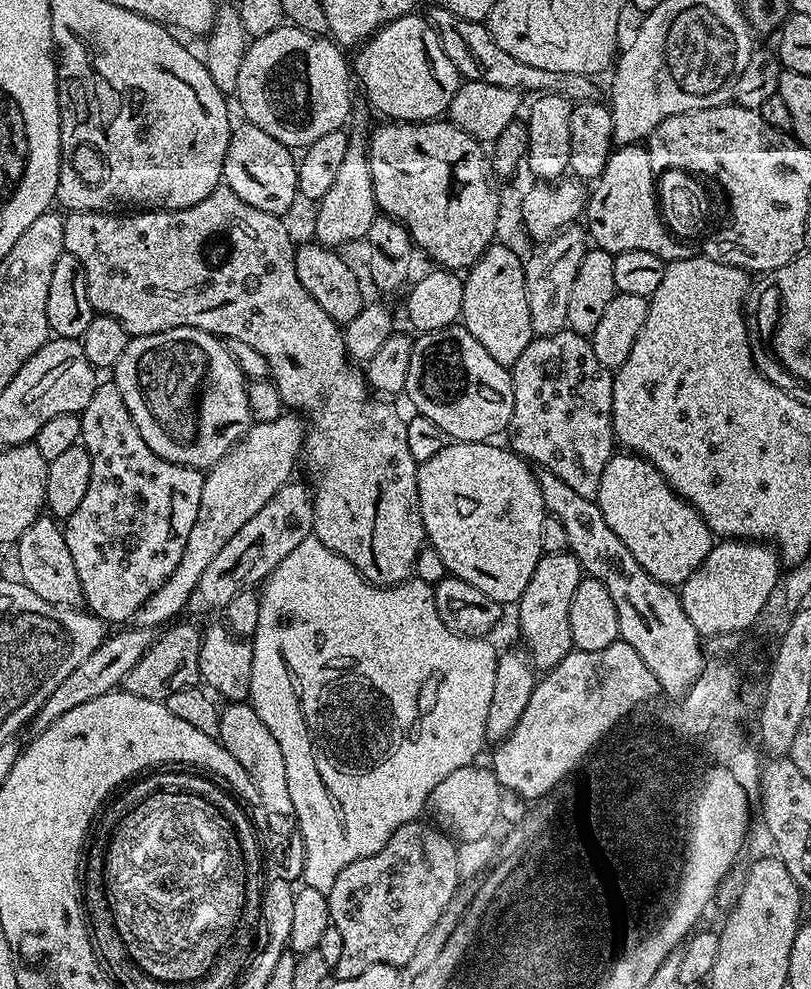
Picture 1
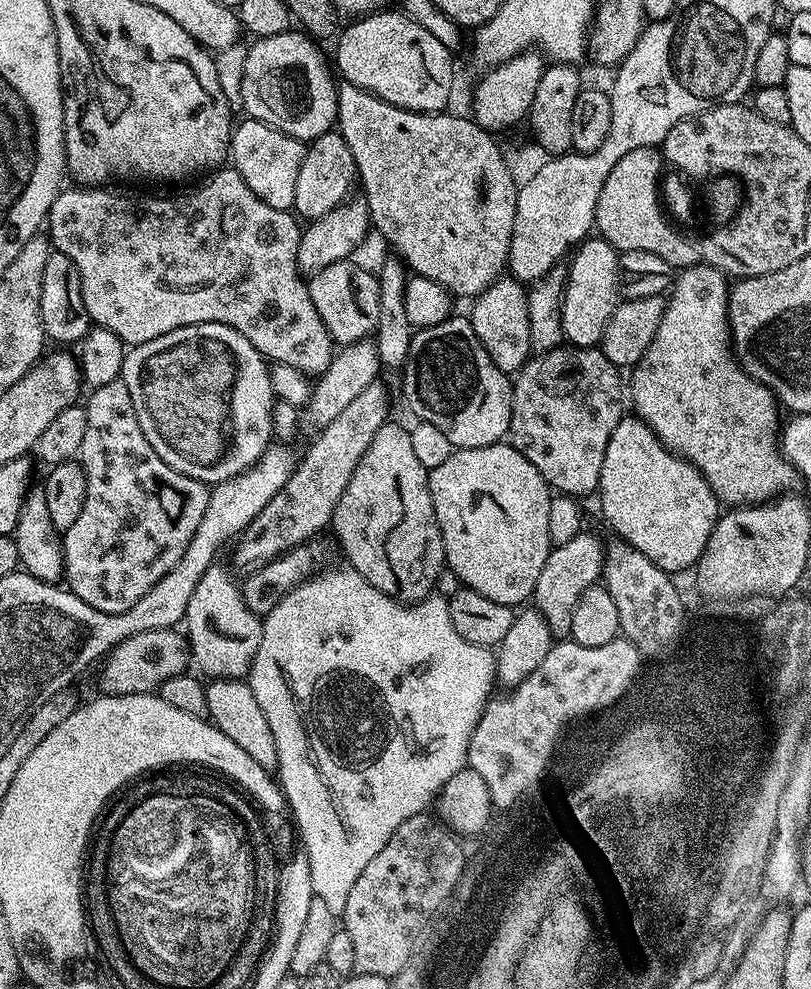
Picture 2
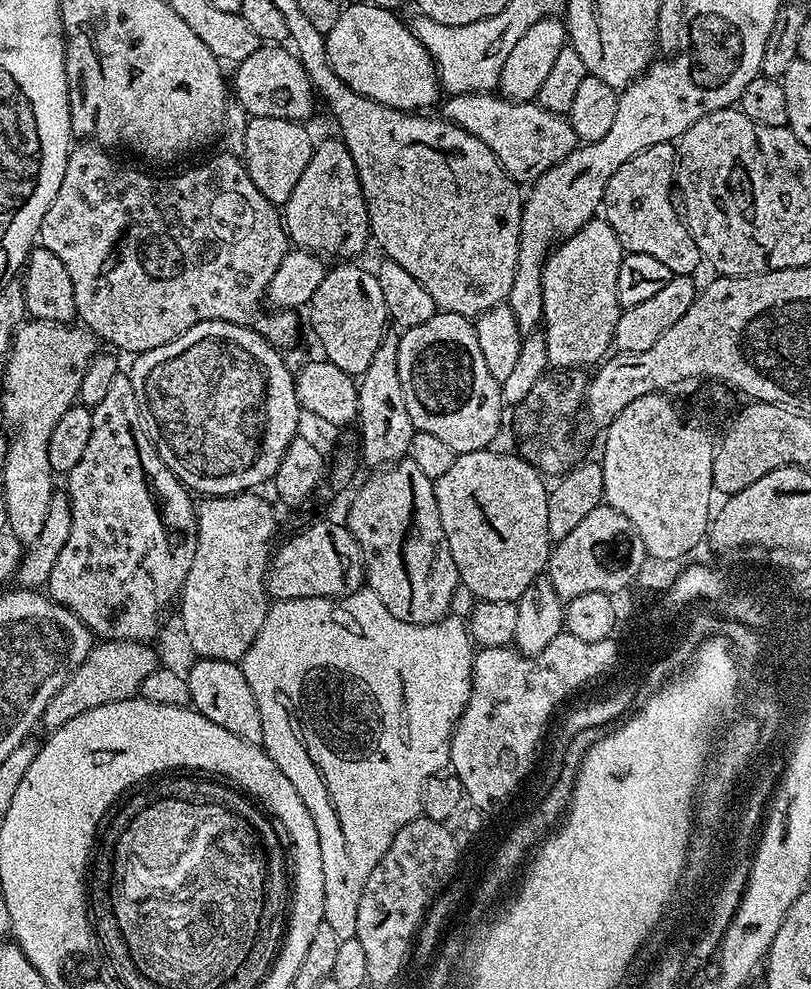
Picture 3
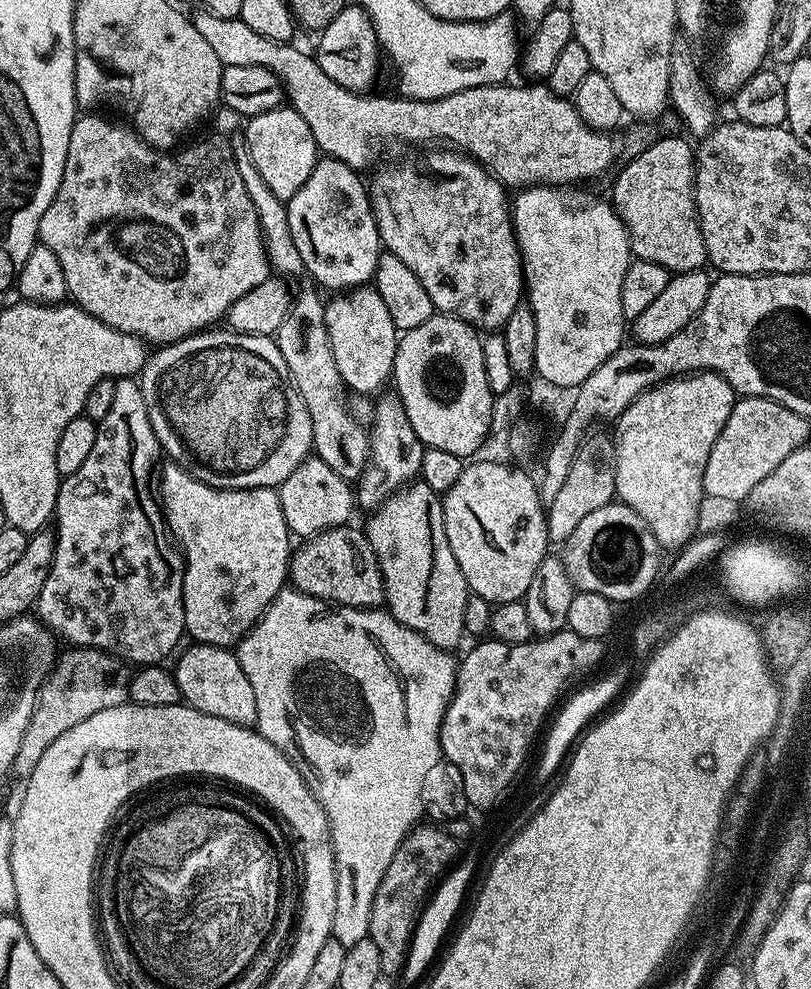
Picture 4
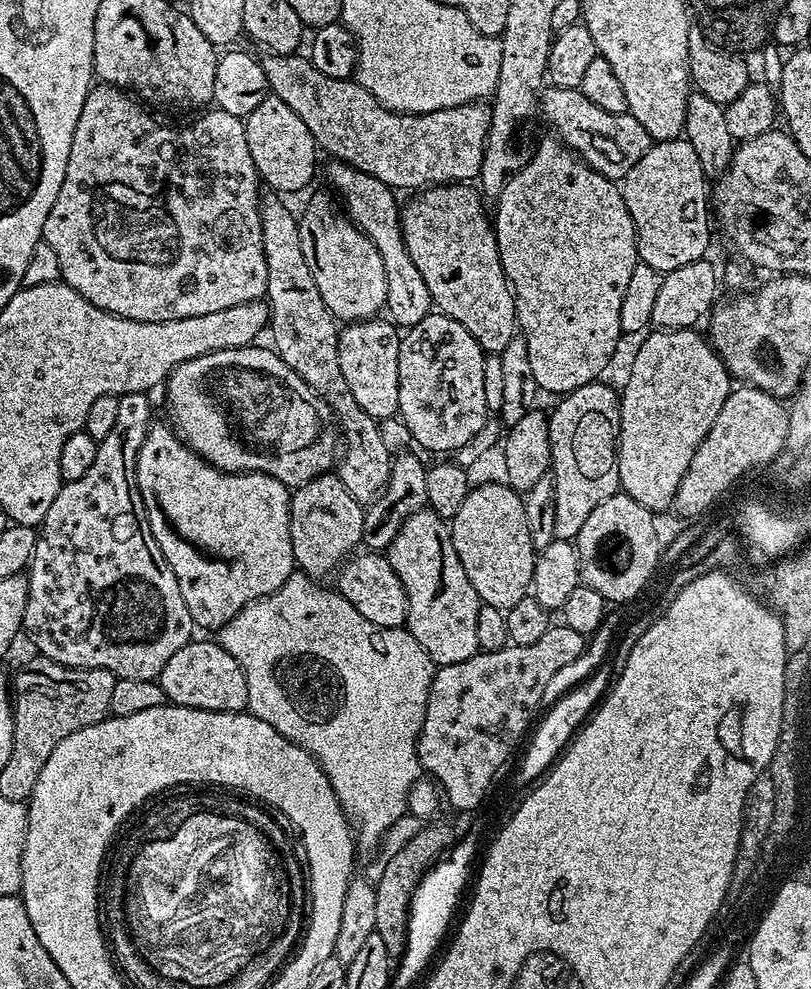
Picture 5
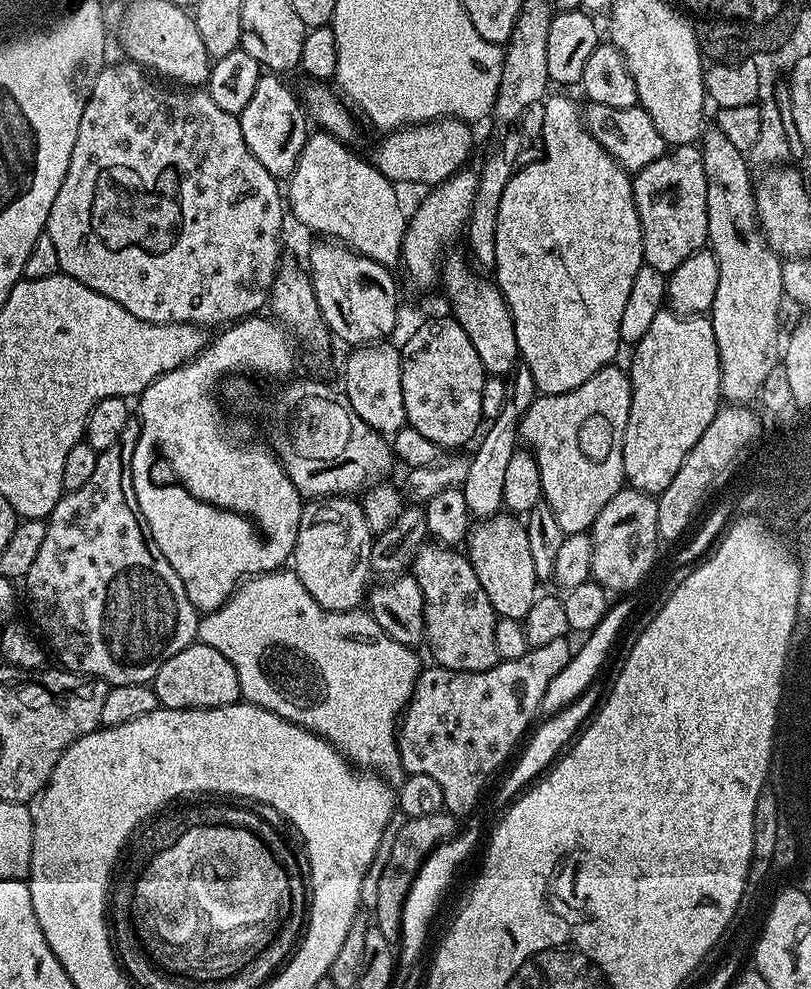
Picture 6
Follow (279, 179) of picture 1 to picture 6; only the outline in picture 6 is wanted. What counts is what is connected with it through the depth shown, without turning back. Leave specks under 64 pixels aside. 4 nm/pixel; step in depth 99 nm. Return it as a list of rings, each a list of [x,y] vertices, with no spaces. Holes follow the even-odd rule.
[[[276,74],[261,75],[258,86],[254,86],[254,94],[250,94],[250,102],[246,102],[246,106],[238,115],[242,138],[246,138],[250,154],[254,154],[254,158],[258,158],[258,162],[262,162],[262,166],[266,166],[272,176],[287,178],[292,175],[302,154],[302,146],[308,141],[310,124],[302,111],[298,96],[280,80],[283,79]]]

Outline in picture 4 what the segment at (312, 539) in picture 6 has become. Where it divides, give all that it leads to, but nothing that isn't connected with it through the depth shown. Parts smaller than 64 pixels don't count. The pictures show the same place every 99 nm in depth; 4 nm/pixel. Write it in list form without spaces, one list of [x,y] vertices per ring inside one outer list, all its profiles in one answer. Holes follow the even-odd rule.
[[[310,456],[300,463],[290,478],[278,486],[277,492],[289,533],[300,536],[302,540],[347,525],[352,510],[356,508],[355,491],[351,483],[334,474],[334,470],[317,456]]]

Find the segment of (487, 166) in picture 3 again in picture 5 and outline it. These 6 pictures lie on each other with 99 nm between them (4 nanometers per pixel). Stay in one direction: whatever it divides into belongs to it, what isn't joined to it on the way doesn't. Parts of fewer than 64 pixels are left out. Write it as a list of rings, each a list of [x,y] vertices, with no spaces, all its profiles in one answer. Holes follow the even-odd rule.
[[[453,182],[450,184],[437,183],[435,186],[425,187],[423,190],[417,191],[416,196],[408,205],[404,204],[400,209],[400,229],[402,230],[402,238],[406,242],[406,250],[410,252],[410,258],[414,258],[414,266],[418,266],[418,274],[422,274],[422,279],[426,281],[426,287],[430,289],[433,305],[443,315],[454,318],[462,326],[466,326],[466,330],[472,335],[485,353],[498,354],[506,346],[506,342],[510,342],[510,338],[517,335],[518,325],[516,322],[516,295],[512,293],[512,285],[508,282],[508,275],[504,273],[504,267],[500,261],[500,251],[498,250],[498,242],[496,241],[496,230],[493,221],[484,213],[485,197],[482,195],[479,187],[473,186],[468,182]]]

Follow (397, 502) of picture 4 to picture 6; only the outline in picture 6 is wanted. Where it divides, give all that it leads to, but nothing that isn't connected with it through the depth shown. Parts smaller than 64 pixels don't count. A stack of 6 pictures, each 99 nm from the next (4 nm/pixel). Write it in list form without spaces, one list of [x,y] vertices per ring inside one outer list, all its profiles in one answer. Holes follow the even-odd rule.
[[[428,542],[417,547],[412,558],[410,575],[422,586],[424,595],[424,634],[427,647],[432,647],[432,656],[441,668],[449,668],[454,672],[481,672],[490,670],[498,662],[495,652],[495,626],[497,614],[494,606],[490,606],[490,598],[486,598],[486,590],[482,590],[482,582],[478,582],[478,574],[474,574],[474,566],[463,551],[453,550],[439,542]]]

